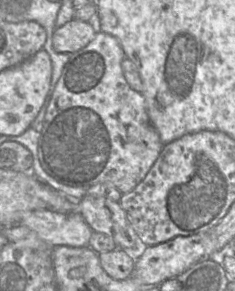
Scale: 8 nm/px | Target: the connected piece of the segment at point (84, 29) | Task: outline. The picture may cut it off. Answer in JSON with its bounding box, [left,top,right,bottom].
[52,19,96,53]

